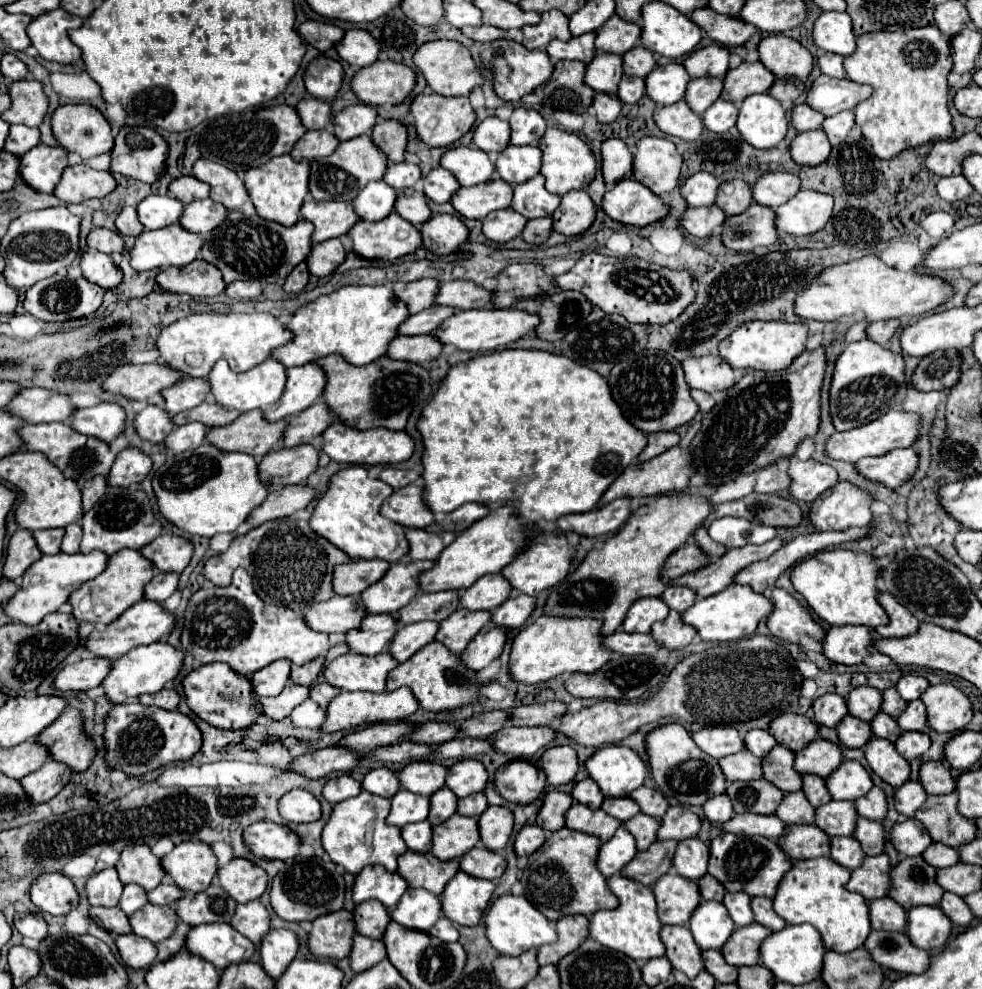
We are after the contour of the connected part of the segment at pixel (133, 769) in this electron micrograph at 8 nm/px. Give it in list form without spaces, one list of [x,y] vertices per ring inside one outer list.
[[[139,702],[113,706],[105,716],[103,740],[107,752],[105,762],[127,776],[143,776],[165,764],[191,760],[201,748],[201,732],[189,716],[177,710],[169,712],[157,706],[143,706]]]

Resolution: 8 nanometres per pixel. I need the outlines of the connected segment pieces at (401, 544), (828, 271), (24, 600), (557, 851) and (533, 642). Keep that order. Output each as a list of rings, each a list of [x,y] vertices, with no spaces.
[[[351,466],[335,472],[329,480],[327,490],[317,500],[317,506],[309,518],[309,528],[329,540],[333,546],[347,552],[351,558],[381,558],[387,562],[399,562],[405,558],[409,544],[399,524],[383,518],[379,508],[383,500],[393,492],[377,478],[369,478],[363,466]]]
[[[865,256],[847,264],[837,264],[825,268],[813,280],[809,280],[803,290],[797,294],[793,310],[799,318],[833,322],[843,316],[863,314],[867,322],[903,318],[903,316],[921,316],[933,308],[945,304],[953,294],[953,288],[941,278],[921,274],[917,270],[899,272],[883,264],[877,256]]]
[[[59,552],[59,554],[53,554],[53,556],[41,556],[23,574],[21,588],[3,608],[5,614],[13,622],[21,622],[21,624],[27,624],[27,626],[39,624],[43,620],[43,616],[47,616],[51,612],[57,612],[57,608],[67,602],[67,598],[73,590],[77,590],[81,584],[85,584],[87,580],[93,580],[97,574],[101,574],[105,570],[105,560],[107,558],[109,556],[103,554],[103,552],[89,552],[89,554]]]
[[[561,828],[551,834],[551,838],[529,856],[529,866],[523,872],[525,898],[549,920],[559,920],[561,916],[585,914],[591,916],[603,908],[617,908],[617,896],[607,888],[607,878],[597,868],[597,852],[601,840],[591,834]]]
[[[541,616],[533,624],[519,630],[511,642],[509,652],[509,674],[519,684],[547,682],[559,674],[573,672],[597,672],[609,662],[613,652],[601,648],[599,620],[557,620],[553,616]]]

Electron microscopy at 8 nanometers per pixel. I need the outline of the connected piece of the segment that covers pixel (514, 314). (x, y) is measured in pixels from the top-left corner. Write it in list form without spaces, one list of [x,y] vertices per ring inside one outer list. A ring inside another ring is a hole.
[[[507,308],[507,310],[465,310],[465,312],[455,312],[451,318],[447,318],[435,330],[433,336],[441,344],[451,344],[463,352],[491,352],[499,346],[515,342],[521,336],[533,332],[535,326],[537,326],[537,318],[533,314],[521,312],[515,308]]]

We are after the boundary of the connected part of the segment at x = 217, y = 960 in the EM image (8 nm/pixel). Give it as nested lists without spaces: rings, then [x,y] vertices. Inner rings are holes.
[[[215,922],[195,926],[187,936],[187,950],[225,970],[231,964],[249,960],[255,952],[255,944],[231,924]]]

